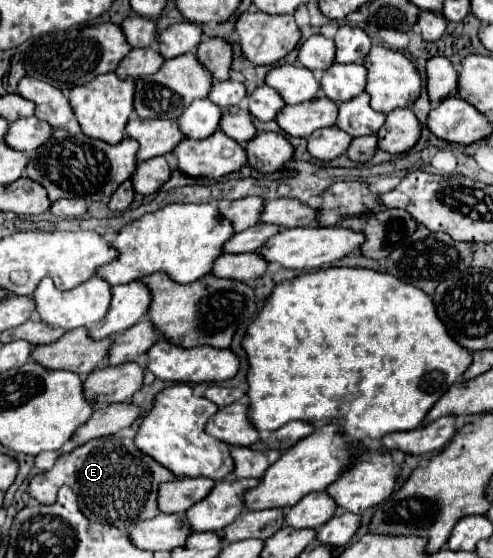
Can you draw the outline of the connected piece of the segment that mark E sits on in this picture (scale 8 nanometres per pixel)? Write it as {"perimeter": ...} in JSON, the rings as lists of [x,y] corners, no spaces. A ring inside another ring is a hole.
{"perimeter":[[[104,436],[58,456],[56,464],[48,472],[36,474],[30,480],[28,492],[40,504],[54,504],[58,488],[66,484],[76,492],[80,510],[82,514],[86,514],[86,518],[128,530],[128,526],[132,526],[136,520],[148,520],[158,514],[158,486],[174,478],[176,476],[170,470],[166,470],[152,458],[138,454],[130,438]]]}

